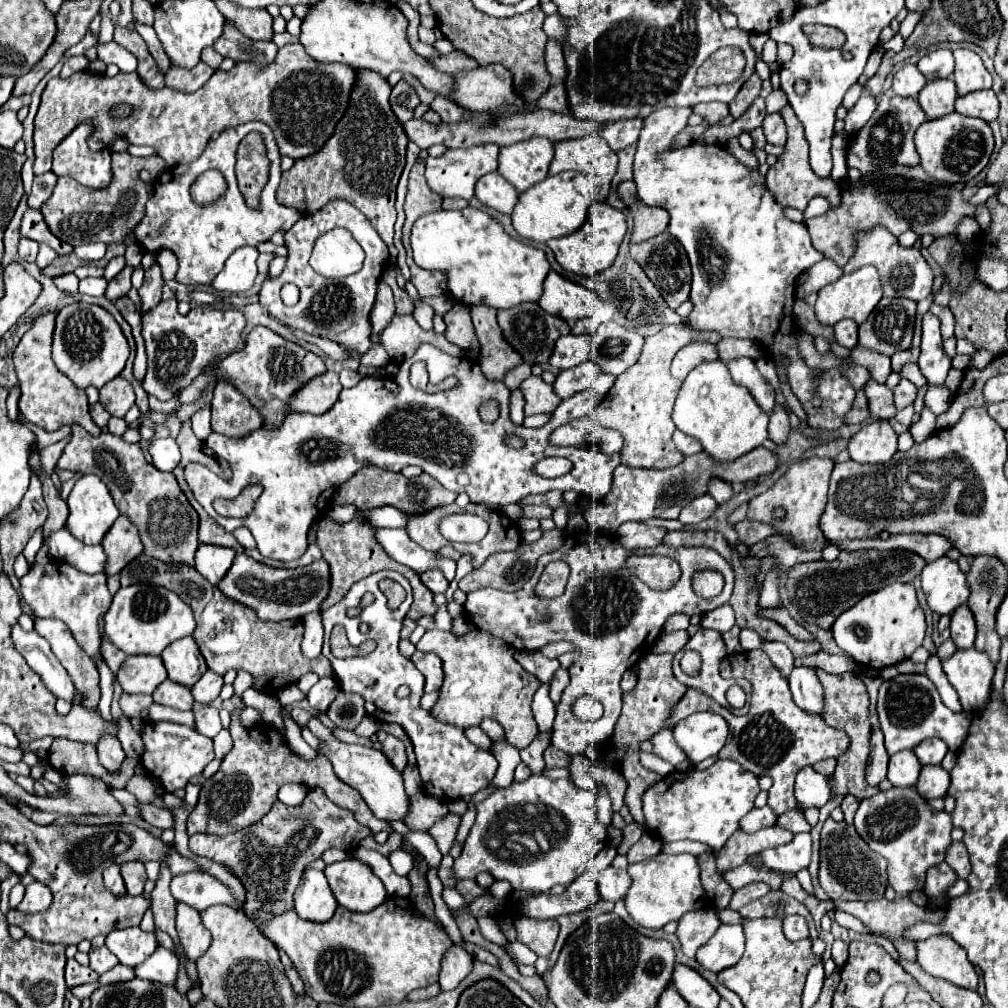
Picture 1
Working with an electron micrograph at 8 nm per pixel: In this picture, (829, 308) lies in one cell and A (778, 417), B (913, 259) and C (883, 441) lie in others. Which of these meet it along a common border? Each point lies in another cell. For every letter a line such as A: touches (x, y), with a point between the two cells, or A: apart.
A: apart
B: touches (876, 270)
C: apart

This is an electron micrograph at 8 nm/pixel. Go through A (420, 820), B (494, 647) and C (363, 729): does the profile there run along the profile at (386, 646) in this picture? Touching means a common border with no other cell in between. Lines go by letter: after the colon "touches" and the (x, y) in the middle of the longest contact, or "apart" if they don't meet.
A: touches (434, 796)
B: touches (447, 722)
C: touches (373, 718)

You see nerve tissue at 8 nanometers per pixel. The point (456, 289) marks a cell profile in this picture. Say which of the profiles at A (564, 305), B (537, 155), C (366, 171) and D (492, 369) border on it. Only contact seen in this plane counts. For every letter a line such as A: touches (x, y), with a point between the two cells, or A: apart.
A: touches (543, 285)
B: apart
C: apart
D: touches (485, 304)

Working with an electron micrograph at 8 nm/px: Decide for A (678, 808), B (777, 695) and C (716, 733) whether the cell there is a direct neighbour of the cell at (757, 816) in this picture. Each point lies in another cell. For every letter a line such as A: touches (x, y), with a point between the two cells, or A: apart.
A: touches (744, 816)
B: touches (772, 810)
C: apart

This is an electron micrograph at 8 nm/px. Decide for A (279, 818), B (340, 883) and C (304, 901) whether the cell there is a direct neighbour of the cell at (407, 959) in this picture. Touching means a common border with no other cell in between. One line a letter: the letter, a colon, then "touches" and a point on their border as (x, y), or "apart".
A: touches (270, 913)
B: touches (358, 911)
C: touches (314, 921)

